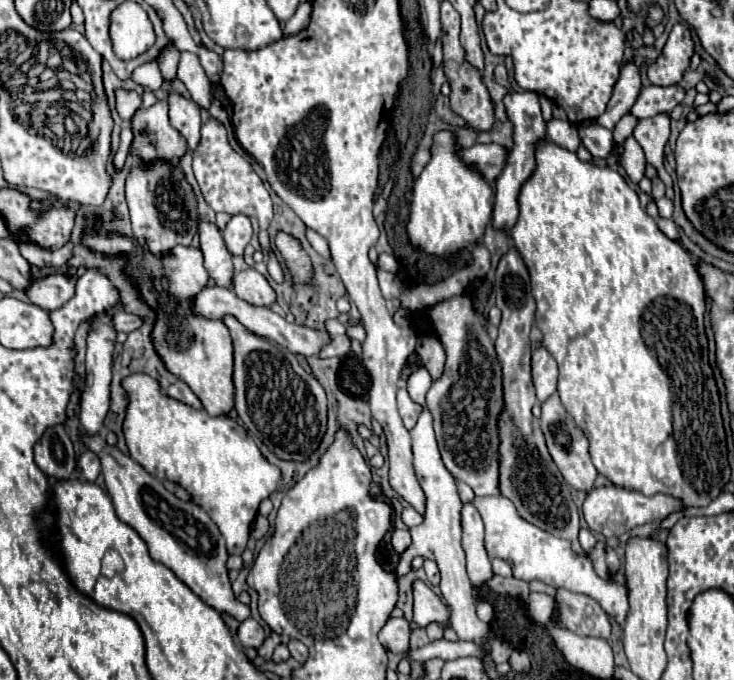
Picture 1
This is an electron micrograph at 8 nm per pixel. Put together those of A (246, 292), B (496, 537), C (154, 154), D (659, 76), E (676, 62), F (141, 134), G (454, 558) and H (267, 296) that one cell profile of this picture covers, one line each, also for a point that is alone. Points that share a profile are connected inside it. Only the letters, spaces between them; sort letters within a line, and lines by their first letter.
A H
B
C F
D E
G

